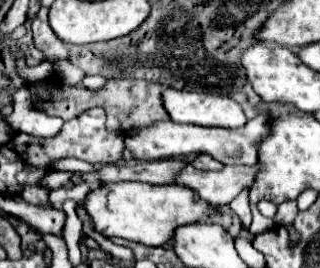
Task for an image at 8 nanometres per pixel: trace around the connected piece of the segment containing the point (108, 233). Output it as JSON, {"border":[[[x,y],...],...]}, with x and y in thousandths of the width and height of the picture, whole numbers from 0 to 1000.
{"border":[[[322,683],[278,713],[259,772],[291,825],[297,862],[322,884],[384,884],[447,914],[509,914],[534,899],[559,840],[609,832],[666,780],[628,750],[597,705],[559,690],[466,690],[466,683]]]}

